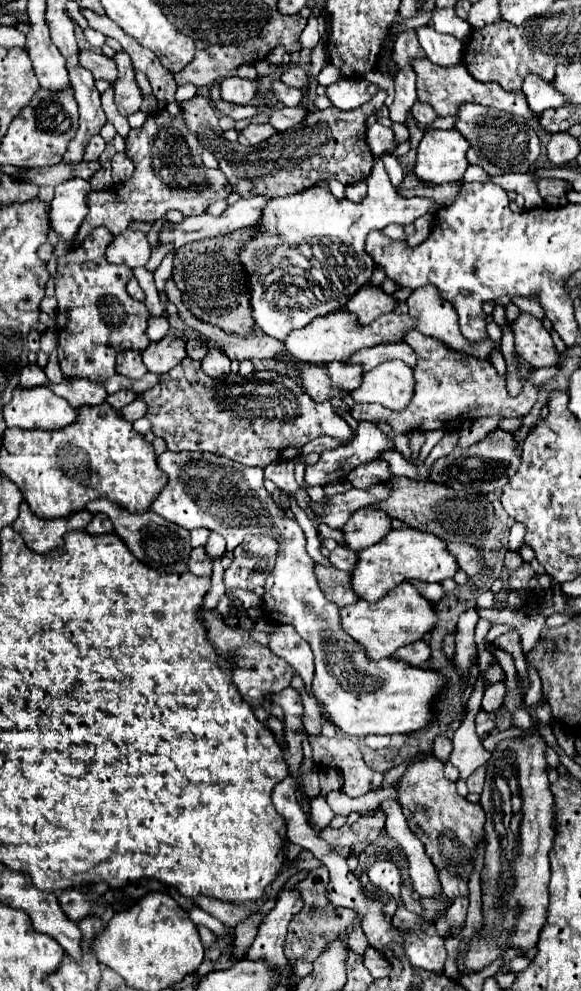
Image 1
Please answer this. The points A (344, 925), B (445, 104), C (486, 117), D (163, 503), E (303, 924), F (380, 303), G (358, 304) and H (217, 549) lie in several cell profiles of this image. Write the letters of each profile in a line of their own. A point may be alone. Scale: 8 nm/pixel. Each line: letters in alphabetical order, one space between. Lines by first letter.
A E
B
C
D
F G
H

